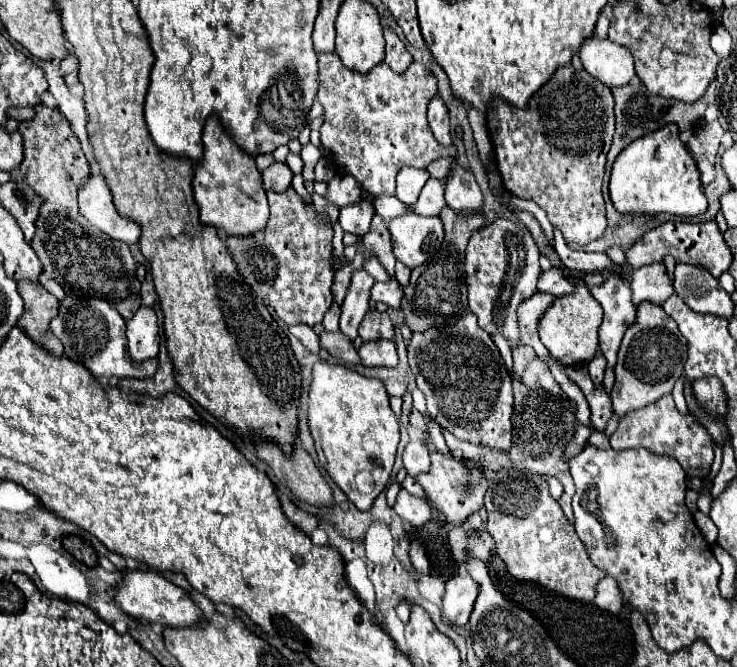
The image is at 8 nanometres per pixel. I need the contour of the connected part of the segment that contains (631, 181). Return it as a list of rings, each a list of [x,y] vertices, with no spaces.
[[[676,125],[644,135],[628,145],[614,161],[610,175],[610,197],[620,213],[670,213],[694,217],[708,209],[696,161],[678,137]]]

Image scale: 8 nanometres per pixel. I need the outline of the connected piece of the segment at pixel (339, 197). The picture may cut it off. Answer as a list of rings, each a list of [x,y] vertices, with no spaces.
[[[336,173],[336,177],[328,183],[326,197],[340,207],[350,205],[352,201],[360,201],[360,187],[354,177],[344,177],[344,173]]]

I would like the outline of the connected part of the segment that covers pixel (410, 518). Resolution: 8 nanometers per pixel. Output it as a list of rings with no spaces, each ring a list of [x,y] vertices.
[[[406,489],[400,491],[400,495],[398,495],[398,499],[396,499],[396,505],[394,505],[394,511],[396,511],[406,523],[410,523],[412,527],[422,527],[424,523],[428,523],[428,521],[432,519],[430,507],[428,507],[422,499],[410,495]]]

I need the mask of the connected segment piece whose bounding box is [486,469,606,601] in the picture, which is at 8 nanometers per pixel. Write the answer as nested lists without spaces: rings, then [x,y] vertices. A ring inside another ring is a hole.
[[[528,469],[496,471],[486,491],[486,511],[486,531],[492,535],[496,553],[512,577],[540,583],[554,593],[578,601],[592,601],[596,597],[596,585],[606,573],[592,565],[584,543],[568,523],[558,501],[552,499],[548,483],[540,475]]]

